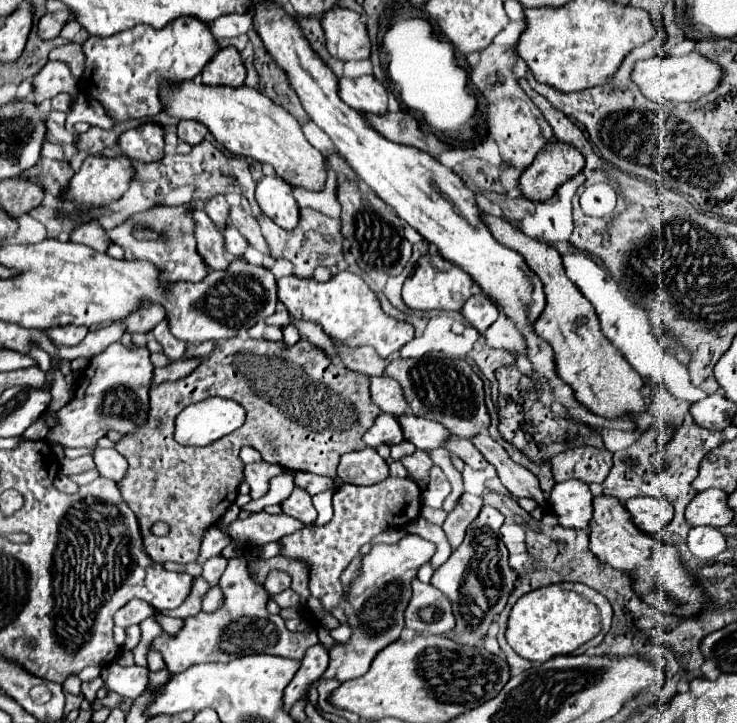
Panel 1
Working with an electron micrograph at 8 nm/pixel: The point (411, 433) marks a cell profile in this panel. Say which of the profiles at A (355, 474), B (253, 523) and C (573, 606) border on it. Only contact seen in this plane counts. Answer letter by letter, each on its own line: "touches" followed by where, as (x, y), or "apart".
A: apart
B: apart
C: apart

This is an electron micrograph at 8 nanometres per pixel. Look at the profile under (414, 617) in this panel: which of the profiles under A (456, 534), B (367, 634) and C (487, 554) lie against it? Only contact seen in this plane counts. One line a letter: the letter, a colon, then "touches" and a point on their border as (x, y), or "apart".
A: apart
B: touches (407, 603)
C: touches (449, 600)

